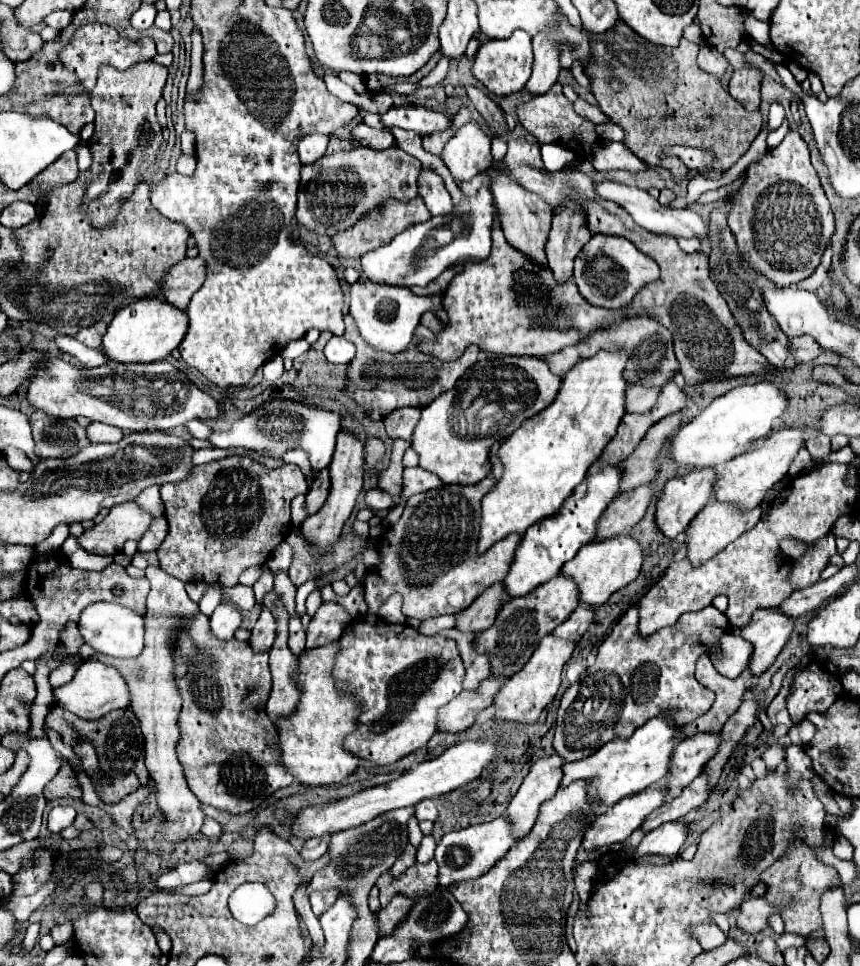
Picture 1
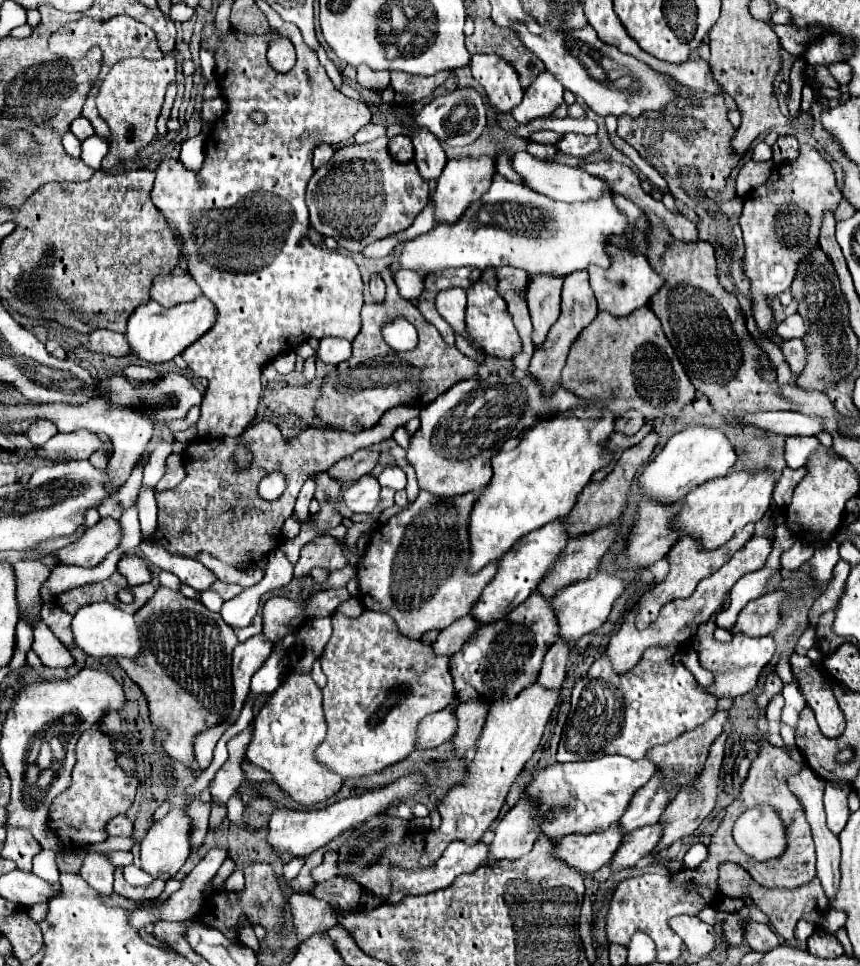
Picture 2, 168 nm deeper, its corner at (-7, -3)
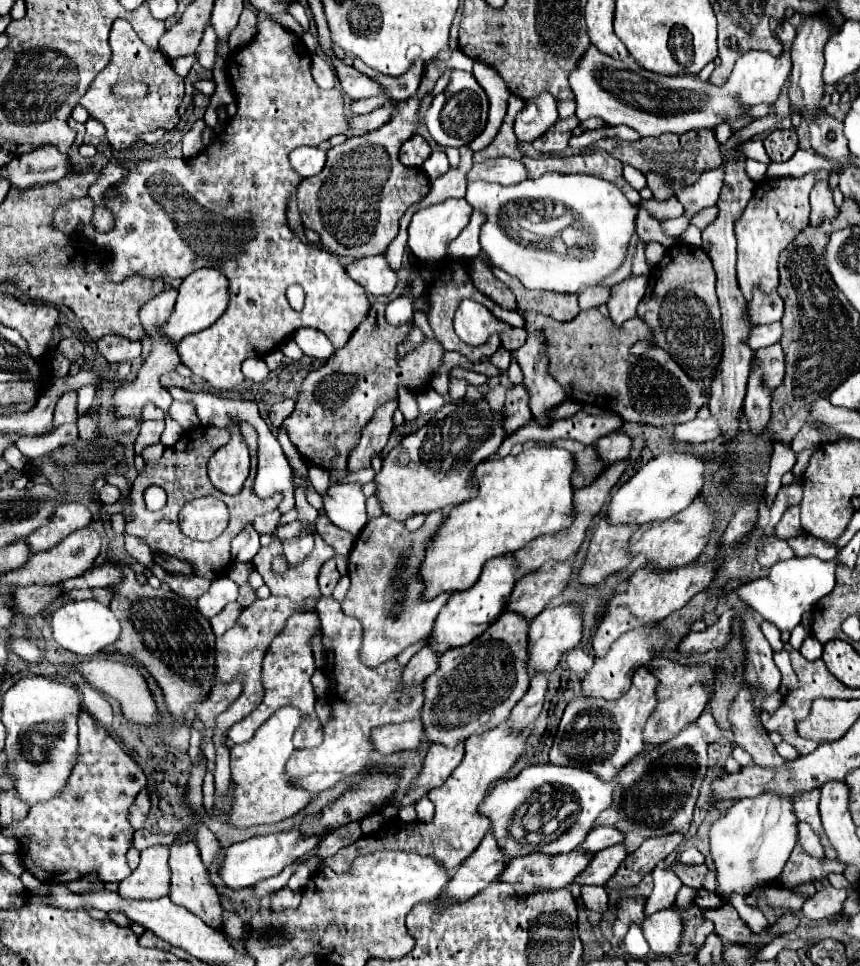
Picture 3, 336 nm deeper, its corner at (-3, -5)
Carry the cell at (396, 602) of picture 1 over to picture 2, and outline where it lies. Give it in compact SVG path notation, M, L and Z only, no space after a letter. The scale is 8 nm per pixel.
M346 587L318 593L312 597L312 603L308 603L308 617L330 617L330 613L348 597L350 593Z

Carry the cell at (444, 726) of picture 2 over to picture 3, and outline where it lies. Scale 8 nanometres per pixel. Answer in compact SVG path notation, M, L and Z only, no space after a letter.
M406 721L398 725L386 725L372 733L374 747L380 753L418 751L424 737L424 725L420 721Z

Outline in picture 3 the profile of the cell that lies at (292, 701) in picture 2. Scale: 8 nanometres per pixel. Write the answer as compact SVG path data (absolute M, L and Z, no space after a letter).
M280 707L256 729L250 741L230 747L230 767L234 781L234 807L230 821L234 825L252 827L288 819L302 811L316 797L310 791L304 791L304 787L294 787L294 783L288 783L288 777L284 775L288 757L294 753L292 737L296 727L300 727L300 721L304 721L304 713L296 711L296 707Z

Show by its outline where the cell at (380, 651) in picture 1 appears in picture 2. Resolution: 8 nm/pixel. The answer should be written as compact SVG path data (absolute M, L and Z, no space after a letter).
M334 611L332 627L334 633L320 657L322 671L328 677L328 685L322 689L328 733L314 751L314 757L342 779L356 779L378 773L408 757L414 751L416 725L426 715L436 713L454 701L454 683L448 669L448 657L436 657L430 645L400 637L386 613L364 611L360 617L352 619Z

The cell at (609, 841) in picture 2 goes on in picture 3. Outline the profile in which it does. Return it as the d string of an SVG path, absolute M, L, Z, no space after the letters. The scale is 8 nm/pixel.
M582 849L570 851L568 855L522 855L508 863L502 881L518 883L518 895L532 893L538 887L560 889L572 885L572 881L588 867L594 855L584 853Z

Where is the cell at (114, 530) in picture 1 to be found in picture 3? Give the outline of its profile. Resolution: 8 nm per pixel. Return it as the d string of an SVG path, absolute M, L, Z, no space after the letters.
M84 527L74 531L72 535L68 535L68 539L64 539L64 543L48 549L48 551L40 551L36 555L32 555L24 567L8 573L2 577L2 583L6 585L14 585L14 587L26 587L26 585L52 585L52 583L60 583L66 581L70 577L78 577L84 571L94 567L94 561L100 553L102 547L102 539L98 535L98 531L94 527Z

